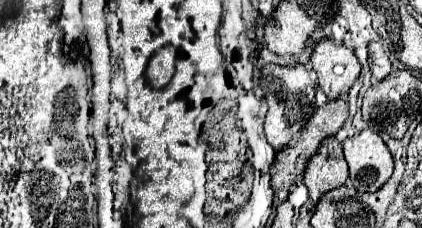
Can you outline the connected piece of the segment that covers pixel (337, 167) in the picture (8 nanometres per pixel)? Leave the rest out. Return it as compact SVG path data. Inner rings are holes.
M326 137L318 149L318 155L310 157L304 171L304 185L310 191L310 199L316 203L322 193L344 185L348 177L348 165L342 153L342 143L336 137Z

